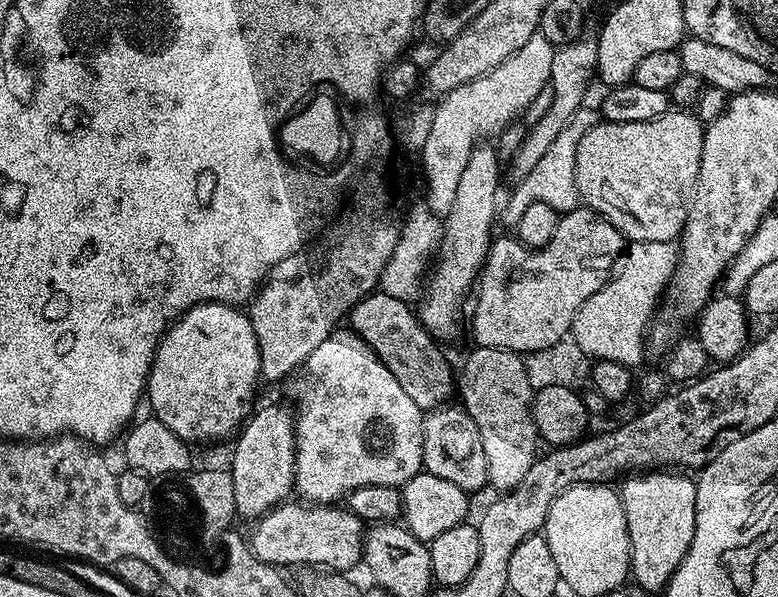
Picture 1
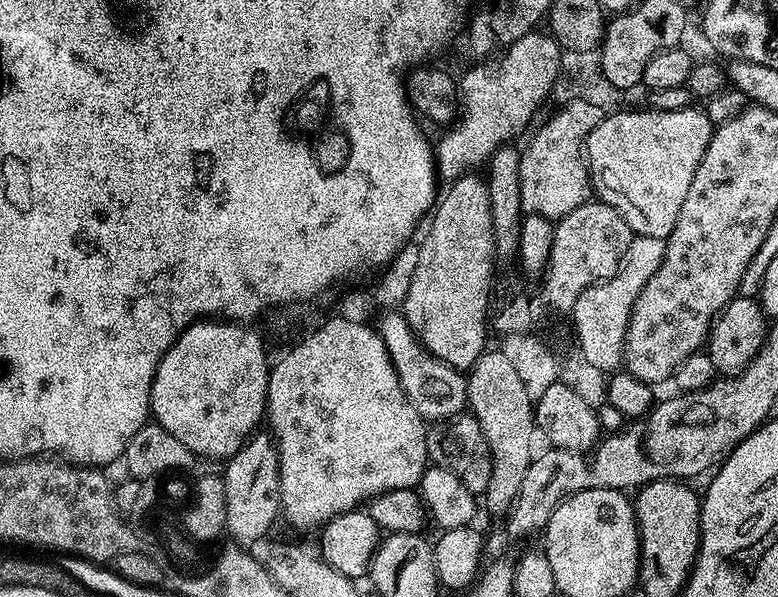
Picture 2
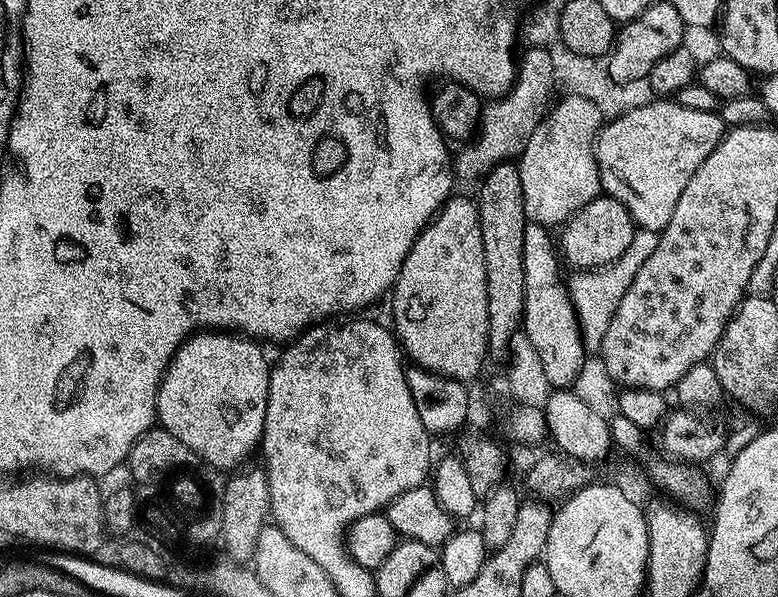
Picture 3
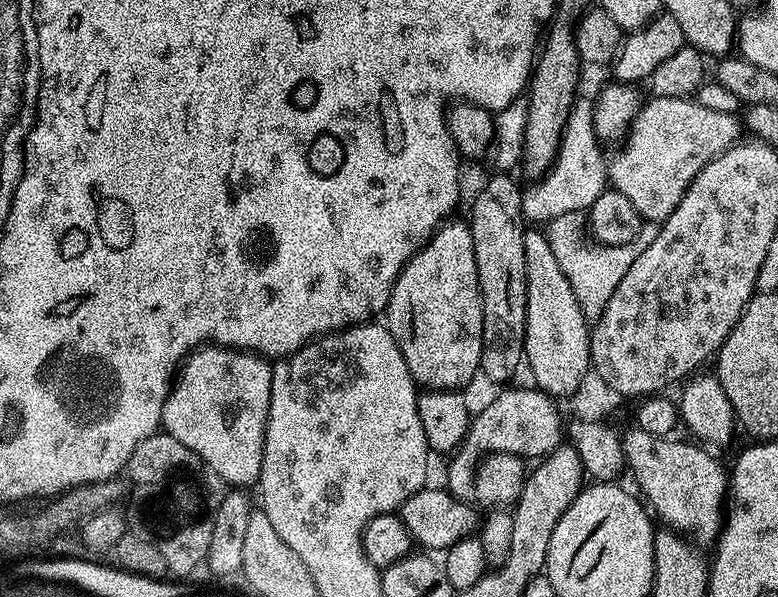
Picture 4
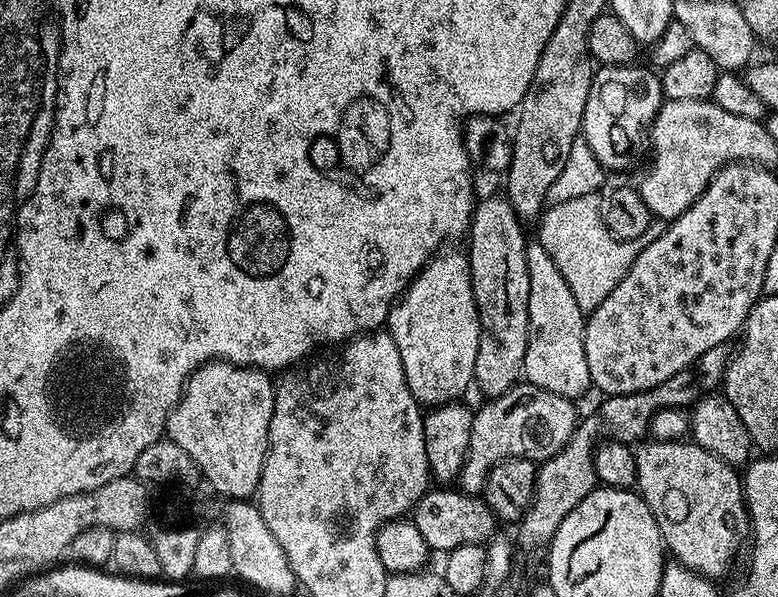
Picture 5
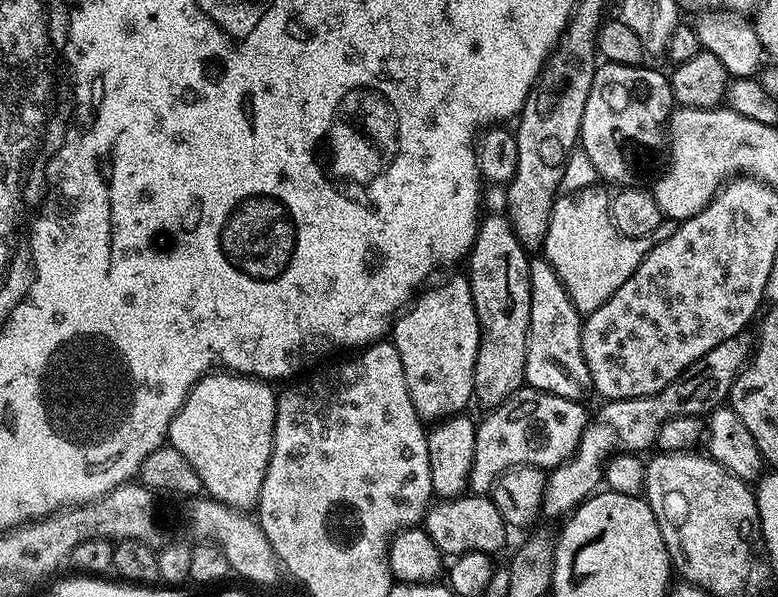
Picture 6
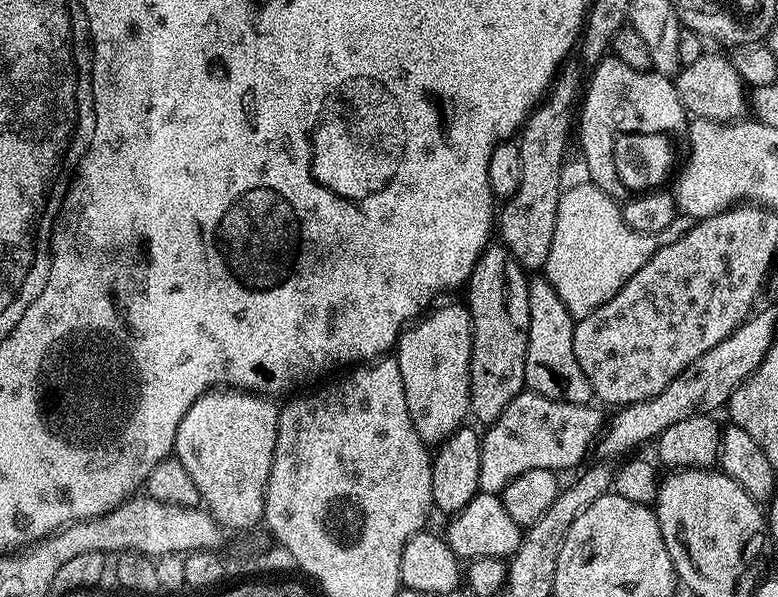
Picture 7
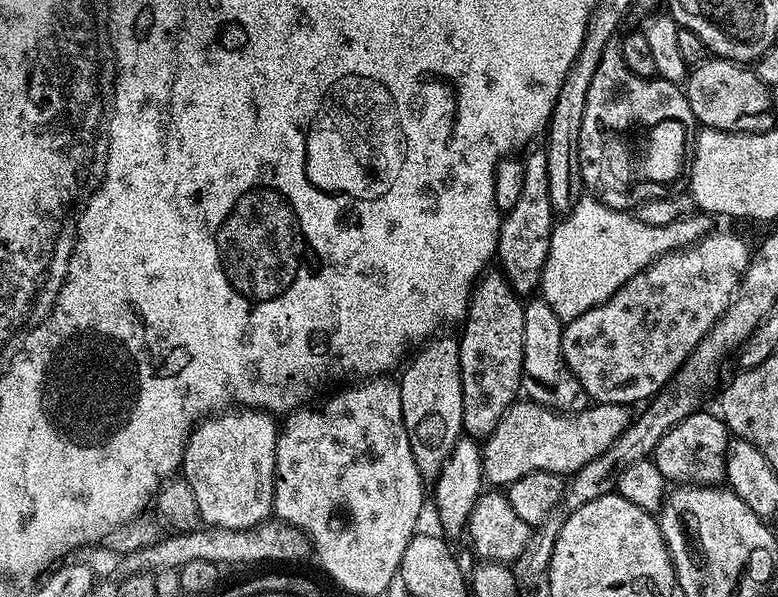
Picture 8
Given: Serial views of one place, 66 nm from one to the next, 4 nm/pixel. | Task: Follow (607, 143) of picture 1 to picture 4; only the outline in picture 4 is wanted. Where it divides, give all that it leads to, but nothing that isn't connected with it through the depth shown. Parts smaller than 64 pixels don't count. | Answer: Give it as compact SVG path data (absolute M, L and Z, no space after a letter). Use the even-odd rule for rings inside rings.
M649 99L632 119L621 152L607 161L608 179L617 192L634 202L634 210L648 222L662 222L688 193L690 182L718 154L741 139L742 124L735 115L707 109L695 99Z

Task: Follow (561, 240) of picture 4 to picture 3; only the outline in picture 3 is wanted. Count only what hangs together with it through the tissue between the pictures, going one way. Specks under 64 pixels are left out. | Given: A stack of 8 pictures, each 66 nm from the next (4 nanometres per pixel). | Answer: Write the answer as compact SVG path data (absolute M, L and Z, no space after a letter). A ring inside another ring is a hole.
M638 230L634 234L630 246L626 246L626 254L619 256L614 263L595 270L576 270L571 273L572 277L570 275L567 277L568 293L576 311L585 349L599 349L617 302L622 298L622 294L626 294L626 290L630 286L634 274L638 274L642 262L646 262L646 258L650 258L650 254L654 254L656 238L657 233L655 232Z

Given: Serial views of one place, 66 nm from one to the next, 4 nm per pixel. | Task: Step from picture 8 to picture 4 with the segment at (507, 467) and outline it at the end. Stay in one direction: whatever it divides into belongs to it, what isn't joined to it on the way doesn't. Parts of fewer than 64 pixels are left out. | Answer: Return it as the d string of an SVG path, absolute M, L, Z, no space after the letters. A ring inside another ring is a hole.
M508 386L505 392L500 392L484 409L473 415L472 423L468 425L466 447L456 449L448 464L448 484L446 490L455 500L465 502L475 501L474 478L476 477L477 461L490 452L509 452L521 458L536 456L543 458L555 448L560 447L566 436L566 420L560 417L560 408L555 399L539 388L519 388Z

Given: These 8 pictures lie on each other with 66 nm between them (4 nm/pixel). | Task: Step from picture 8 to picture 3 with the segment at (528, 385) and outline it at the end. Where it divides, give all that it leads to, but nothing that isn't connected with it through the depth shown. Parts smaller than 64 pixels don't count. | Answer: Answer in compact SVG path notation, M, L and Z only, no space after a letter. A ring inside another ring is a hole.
M527 223L525 233L522 235L522 278L524 279L524 319L522 331L528 336L530 346L538 352L538 358L542 362L542 370L548 379L549 385L556 390L568 390L575 385L579 372L583 368L586 359L584 339L578 326L576 311L572 305L572 299L568 293L565 277L560 277L562 260L558 255L558 244L553 234L547 227L540 224Z

